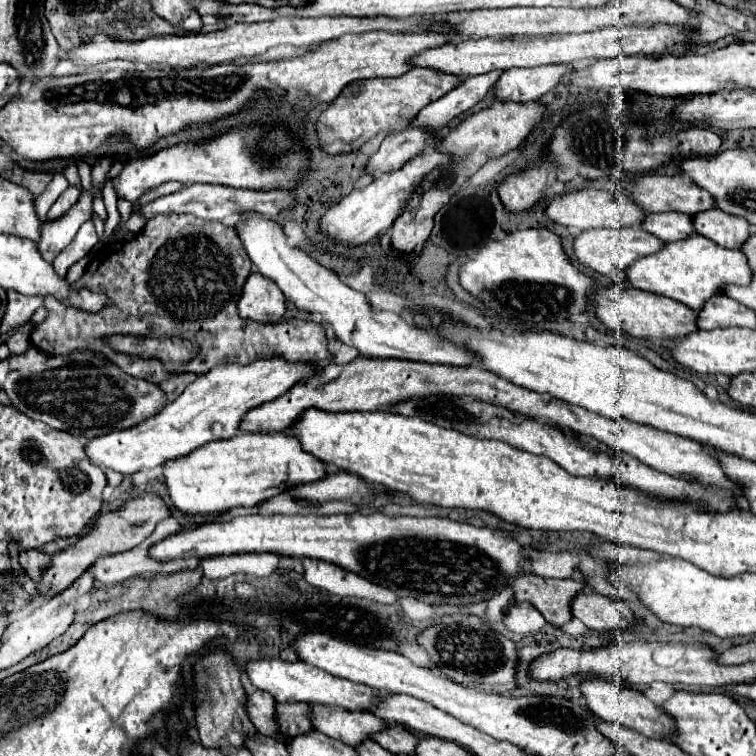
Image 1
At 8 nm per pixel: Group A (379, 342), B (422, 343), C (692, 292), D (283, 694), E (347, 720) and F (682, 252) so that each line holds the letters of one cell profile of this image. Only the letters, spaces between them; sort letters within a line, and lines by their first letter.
A B
C F
D
E

